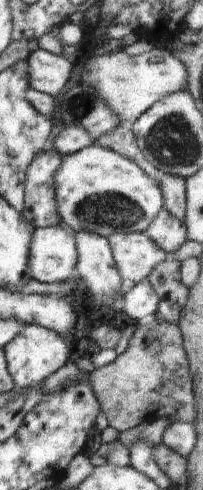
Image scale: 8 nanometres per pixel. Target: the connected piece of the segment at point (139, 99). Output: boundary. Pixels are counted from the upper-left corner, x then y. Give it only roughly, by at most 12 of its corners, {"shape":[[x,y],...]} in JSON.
{"shape":[[169,49],[92,56],[79,85],[130,126],[187,87]]}

